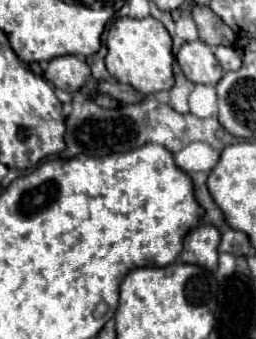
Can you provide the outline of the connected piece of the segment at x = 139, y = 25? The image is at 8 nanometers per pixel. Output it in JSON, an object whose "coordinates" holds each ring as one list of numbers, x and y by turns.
{"coordinates":[[152,16,136,20,136,18,118,18,112,22,112,26,108,28,108,36,106,36,106,68,110,72,112,78,120,80,120,84,128,84,132,88,136,88,142,94,154,94,160,90,170,90,174,84,174,76,172,76,172,38,166,32,166,28]]}

